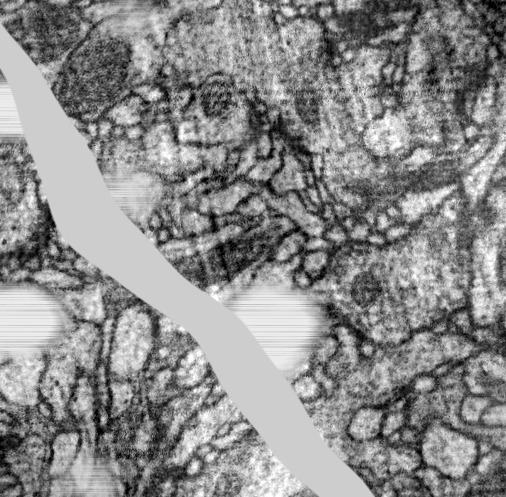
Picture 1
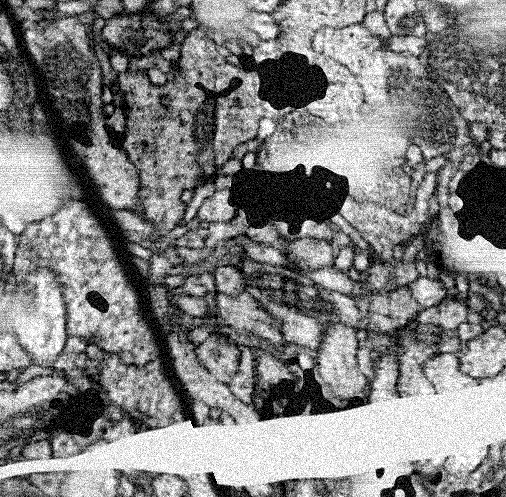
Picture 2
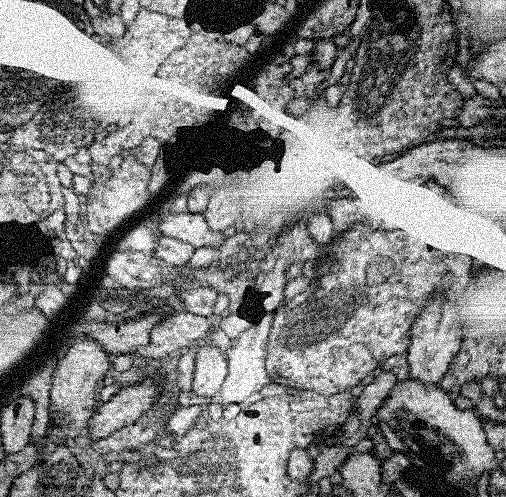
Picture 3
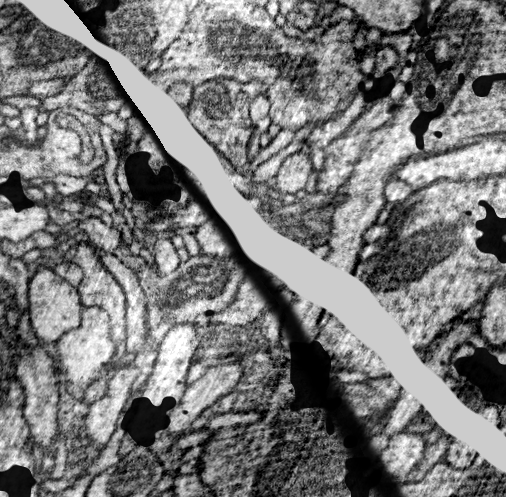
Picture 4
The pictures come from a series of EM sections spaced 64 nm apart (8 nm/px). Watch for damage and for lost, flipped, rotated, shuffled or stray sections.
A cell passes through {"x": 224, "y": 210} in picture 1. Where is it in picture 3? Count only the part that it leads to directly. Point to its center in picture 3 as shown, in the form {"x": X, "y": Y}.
{"x": 136, "y": 239}

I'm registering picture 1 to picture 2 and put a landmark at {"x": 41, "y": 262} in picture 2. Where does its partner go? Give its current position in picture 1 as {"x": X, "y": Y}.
{"x": 493, "y": 245}

